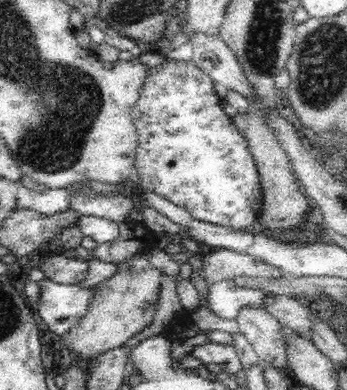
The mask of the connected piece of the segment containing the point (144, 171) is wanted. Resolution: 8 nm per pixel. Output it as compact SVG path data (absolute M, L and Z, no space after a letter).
M167 57L166 62L154 68L148 67L132 112L138 141L134 170L140 177L137 187L177 204L203 223L229 228L234 232L252 232L262 214L260 173L246 137L242 136L232 117L225 112L224 100L214 90L215 84L193 60Z

